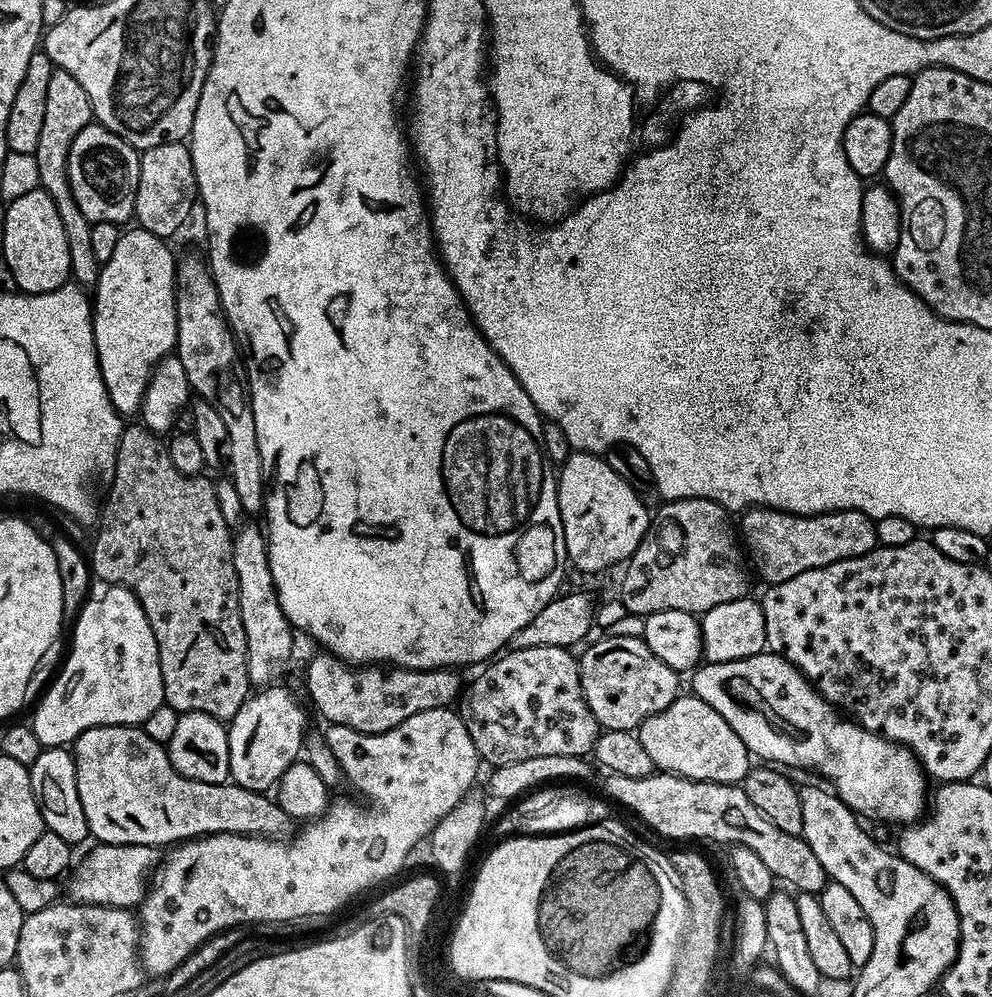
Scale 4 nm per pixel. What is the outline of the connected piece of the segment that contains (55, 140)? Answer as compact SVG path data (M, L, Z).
M53 67L46 89L46 115L42 121L42 130L38 134L38 146L34 155L38 164L39 187L43 188L46 194L50 194L50 198L54 198L54 206L58 206L58 214L62 218L62 230L66 230L66 246L70 246L71 279L80 286L95 285L102 266L98 258L94 258L94 250L91 249L90 230L93 223L86 218L86 214L82 214L72 193L68 159L74 138L78 138L82 129L93 123L93 120L90 98L86 98L86 90L82 90L78 78L66 74L66 70Z

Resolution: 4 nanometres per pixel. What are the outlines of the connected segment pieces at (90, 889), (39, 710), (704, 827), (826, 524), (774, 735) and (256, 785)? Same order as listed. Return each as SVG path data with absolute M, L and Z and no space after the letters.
M97 843L96 849L85 858L84 861L77 863L71 869L67 877L66 884L67 899L73 904L105 904L111 908L131 909L132 904L140 904L144 900L144 891L148 888L148 875L152 872L152 867L156 864L157 849L151 844L102 844Z
M108 586L103 589L105 592L101 596L93 595L85 604L84 609L80 611L72 632L72 649L68 652L68 657L64 660L64 669L56 676L56 681L48 688L48 693L40 700L40 705L36 708L36 713L30 717L30 723L34 734L38 734L38 742L44 748L62 748L71 745L82 733L91 728L107 728L109 726L140 726L143 725L146 718L150 718L150 714L154 714L154 710L158 710L158 706L162 706L164 702L164 679L162 678L162 666L158 658L158 642L154 638L154 630L150 626L150 622L146 618L146 614L142 610L142 606L138 602L136 595L130 589L123 586Z
M653 771L646 778L626 778L626 774L607 773L603 777L604 792L612 800L617 800L624 808L629 808L636 816L641 816L660 836L669 836L672 840L713 840L716 844L731 846L741 844L750 846L754 854L762 857L762 863L776 875L777 881L784 880L789 889L796 892L815 892L819 894L830 882L826 870L822 870L822 862L814 855L814 850L804 841L803 835L791 836L780 830L771 820L768 820L758 807L750 802L743 787L735 784L719 784L709 780L691 780L678 776L675 772Z
M757 506L747 509L739 517L739 520L738 532L742 537L743 547L745 549L748 547L757 574L762 579L768 580L764 582L769 585L786 582L811 568L821 568L839 560L864 556L877 547L878 544L876 526L872 517L863 516L861 512L826 512L822 516L796 516L793 512L780 512L777 508L761 508Z
M765 650L734 662L704 662L691 673L690 679L694 695L702 698L706 706L714 706L714 710L718 710L718 714L722 714L722 718L730 722L730 730L734 730L734 734L742 738L753 757L761 756L764 759L761 761L771 762L785 769L809 768L810 771L825 776L840 801L852 809L857 817L869 816L872 820L885 820L888 824L896 824L895 826L907 826L925 815L926 773L912 751L902 744L893 744L885 736L860 727L851 718L845 718L821 698L812 683L794 665L786 662L786 658Z
M264 686L253 691L248 701L234 714L228 729L228 774L231 783L246 790L267 793L279 784L287 768L297 763L309 731L304 708L288 688Z

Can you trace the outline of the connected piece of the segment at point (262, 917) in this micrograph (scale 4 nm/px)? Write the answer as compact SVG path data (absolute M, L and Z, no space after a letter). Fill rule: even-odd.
M451 707L435 708L414 714L406 718L398 726L394 726L385 732L356 732L352 728L342 728L332 726L327 729L326 739L334 754L340 759L347 783L353 784L370 803L368 805L355 804L352 800L333 799L328 805L328 809L318 817L318 819L305 823L304 828L295 833L291 838L269 838L266 836L239 836L229 832L215 832L212 836L197 836L194 840L185 840L173 847L172 852L160 864L160 869L156 872L156 877L152 880L152 889L148 892L148 897L144 900L144 905L138 911L138 923L140 926L140 942L138 951L140 962L145 973L156 976L164 976L167 972L175 970L179 964L184 964L211 936L216 936L219 932L224 932L227 928L236 928L239 924L272 924L275 920L300 920L303 916L328 916L331 912L336 912L347 900L355 898L359 892L364 892L367 888L372 888L375 884L383 882L387 876L392 876L408 860L408 855L412 852L412 847L422 841L431 833L433 825L450 814L455 807L459 806L462 799L469 795L472 783L476 780L476 771L482 767L482 761L478 750L474 746L474 738L464 725L463 715Z

